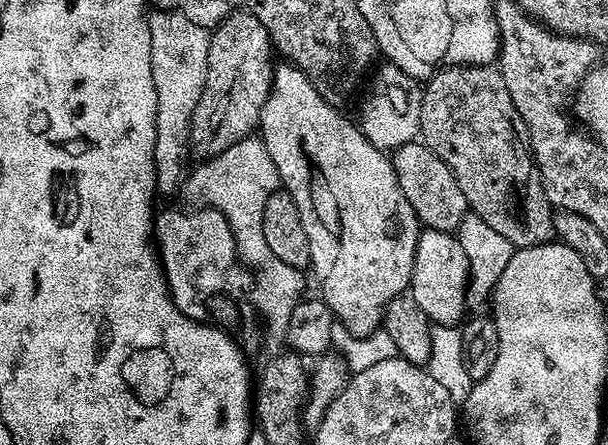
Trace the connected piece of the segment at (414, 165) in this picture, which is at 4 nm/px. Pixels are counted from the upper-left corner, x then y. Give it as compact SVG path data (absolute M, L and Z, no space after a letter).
M418 139L393 150L392 160L400 191L404 191L404 199L412 203L412 211L418 217L419 226L441 233L458 231L468 216L468 206L464 191L460 191L460 183L456 183L449 167Z

